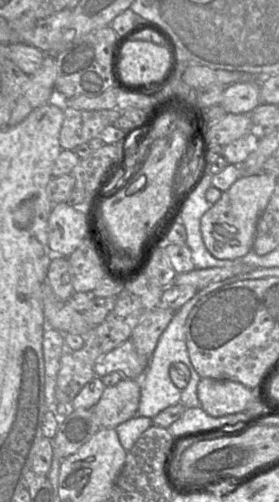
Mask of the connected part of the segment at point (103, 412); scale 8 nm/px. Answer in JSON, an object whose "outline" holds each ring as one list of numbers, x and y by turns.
{"outline":[[123,377,116,385,105,387,93,409,101,428,115,428,137,415,139,403,139,380]]}

